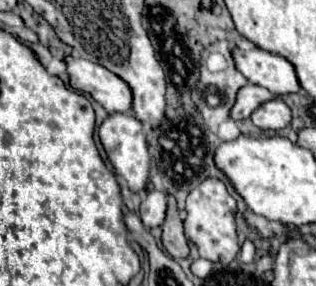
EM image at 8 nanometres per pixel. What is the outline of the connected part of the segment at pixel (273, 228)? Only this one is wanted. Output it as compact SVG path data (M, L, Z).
M247 210L245 218L247 218L247 222L249 222L251 226L255 226L255 228L259 230L259 234L261 234L263 238L271 238L271 236L275 236L275 234L285 232L285 224L281 224L281 222L271 222L271 220L263 218L263 216L255 216L251 210Z

